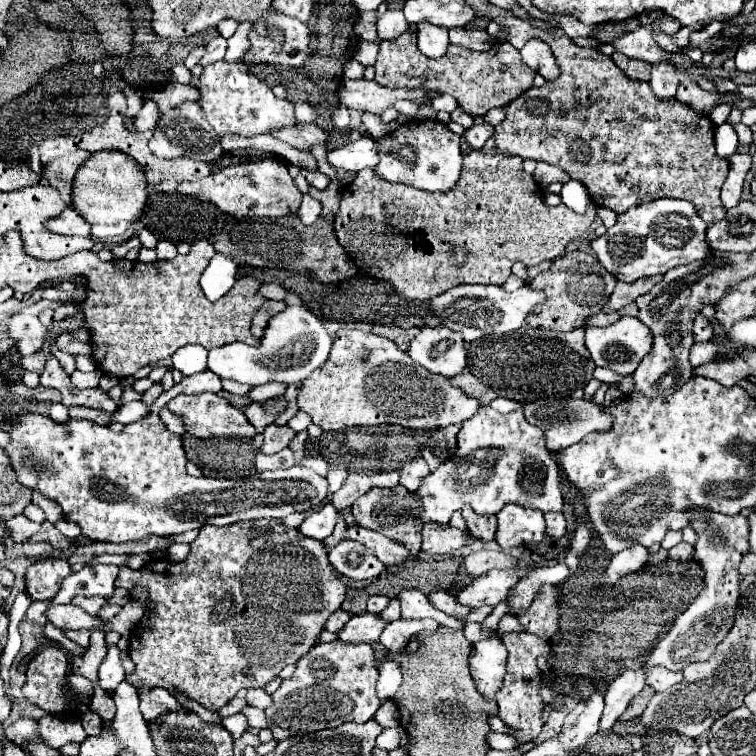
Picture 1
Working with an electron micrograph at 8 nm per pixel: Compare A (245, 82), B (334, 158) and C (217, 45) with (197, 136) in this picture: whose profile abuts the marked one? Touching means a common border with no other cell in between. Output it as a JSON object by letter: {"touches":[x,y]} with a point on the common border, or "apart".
{"A":{"touches":[207,121]},"B":"apart","C":"apart"}

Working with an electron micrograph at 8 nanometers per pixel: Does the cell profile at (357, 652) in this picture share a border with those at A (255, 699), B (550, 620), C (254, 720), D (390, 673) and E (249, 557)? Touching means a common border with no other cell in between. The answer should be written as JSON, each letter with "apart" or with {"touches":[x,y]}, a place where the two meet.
{"A":{"touches":[270,703]},"B":"apart","C":{"touches":[265,718]},"D":{"touches":[375,687]},"E":{"touches":[306,653]}}

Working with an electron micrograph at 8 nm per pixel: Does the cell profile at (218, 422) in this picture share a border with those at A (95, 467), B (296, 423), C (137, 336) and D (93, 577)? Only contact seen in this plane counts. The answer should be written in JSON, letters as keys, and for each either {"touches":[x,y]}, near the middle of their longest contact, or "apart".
{"A":{"touches":[190,393]},"B":"apart","C":"apart","D":"apart"}

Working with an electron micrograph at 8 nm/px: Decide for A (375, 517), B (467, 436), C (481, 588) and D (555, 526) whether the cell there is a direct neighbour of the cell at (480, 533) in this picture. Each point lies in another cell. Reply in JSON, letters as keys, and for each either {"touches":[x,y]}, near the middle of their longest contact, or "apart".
{"A":"apart","B":{"touches":[475,512]},"C":"apart","D":"apart"}

